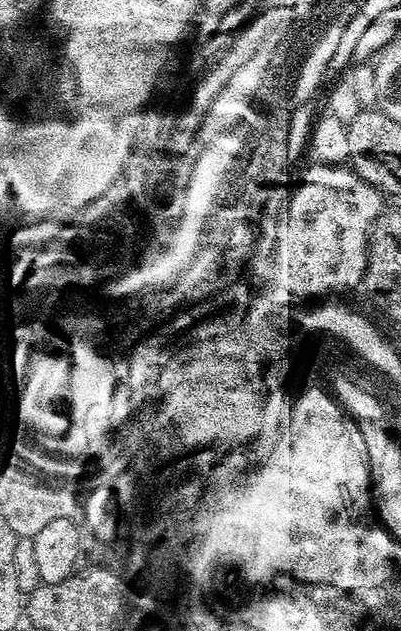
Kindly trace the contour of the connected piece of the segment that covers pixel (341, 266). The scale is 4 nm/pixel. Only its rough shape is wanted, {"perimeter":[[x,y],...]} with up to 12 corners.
{"perimeter":[[346,164],[309,165],[296,293],[351,289],[385,197]]}

